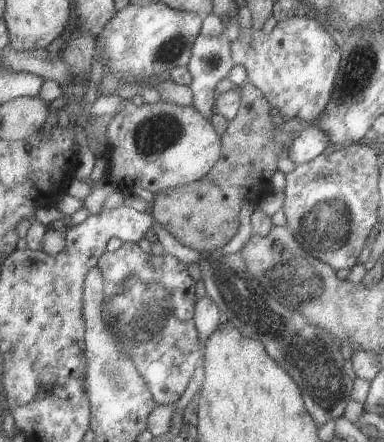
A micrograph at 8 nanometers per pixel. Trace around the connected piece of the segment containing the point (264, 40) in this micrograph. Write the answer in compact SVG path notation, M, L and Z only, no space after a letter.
M284 18L270 33L252 27L234 39L234 62L246 69L247 83L254 85L285 118L312 120L326 106L340 62L340 51L324 26L313 18Z

